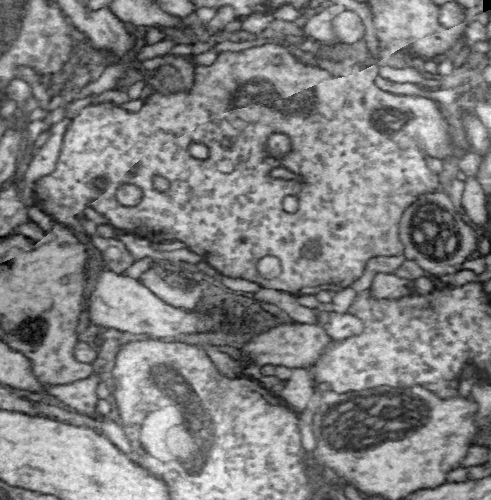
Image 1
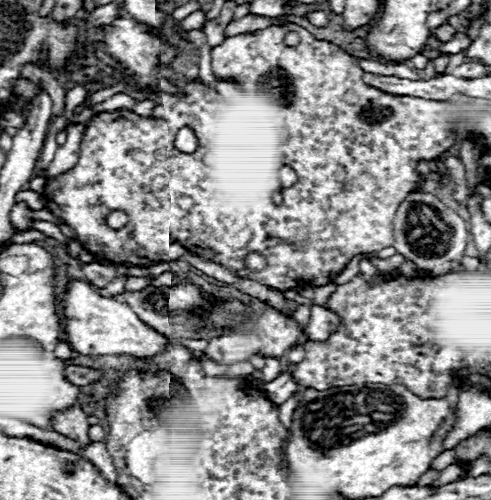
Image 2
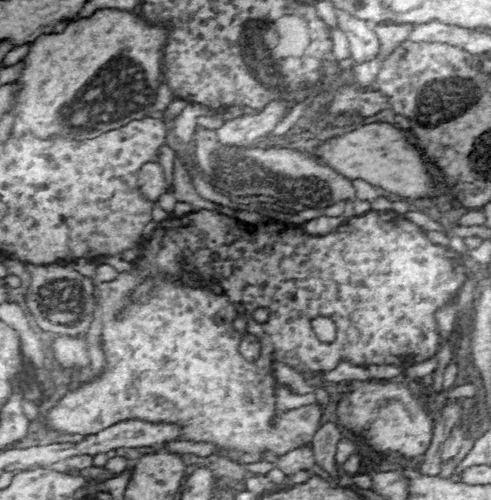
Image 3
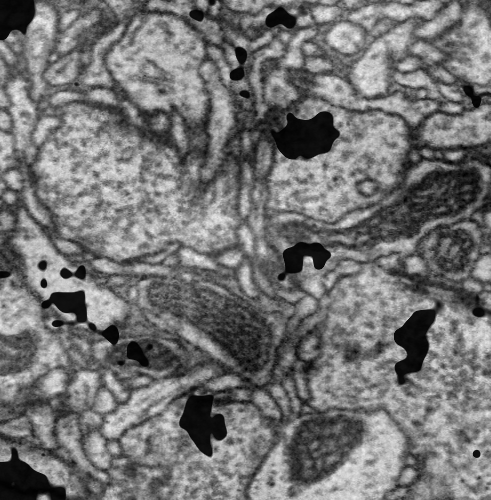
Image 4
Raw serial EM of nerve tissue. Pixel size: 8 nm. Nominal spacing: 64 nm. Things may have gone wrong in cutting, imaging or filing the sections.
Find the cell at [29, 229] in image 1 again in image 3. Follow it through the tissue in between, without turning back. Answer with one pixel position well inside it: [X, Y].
[476, 216]

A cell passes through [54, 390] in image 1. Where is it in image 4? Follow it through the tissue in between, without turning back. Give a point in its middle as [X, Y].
[96, 447]

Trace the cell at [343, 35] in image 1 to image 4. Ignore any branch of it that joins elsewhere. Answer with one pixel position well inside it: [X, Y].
[343, 37]

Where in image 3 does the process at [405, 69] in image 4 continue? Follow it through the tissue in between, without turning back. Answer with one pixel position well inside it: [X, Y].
[115, 485]

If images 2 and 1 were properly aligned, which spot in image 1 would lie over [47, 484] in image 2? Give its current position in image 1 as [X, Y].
[63, 462]

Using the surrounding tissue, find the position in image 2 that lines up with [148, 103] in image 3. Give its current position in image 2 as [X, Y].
[302, 403]

